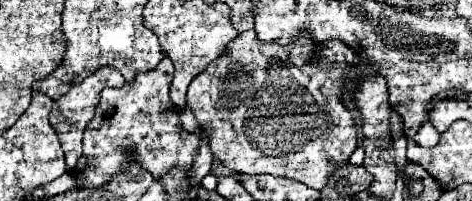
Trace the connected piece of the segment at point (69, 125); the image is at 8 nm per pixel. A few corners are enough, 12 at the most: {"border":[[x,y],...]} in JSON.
{"border":[[101,67],[49,115],[67,171],[81,157],[83,131],[105,87],[123,87],[117,69]]}

